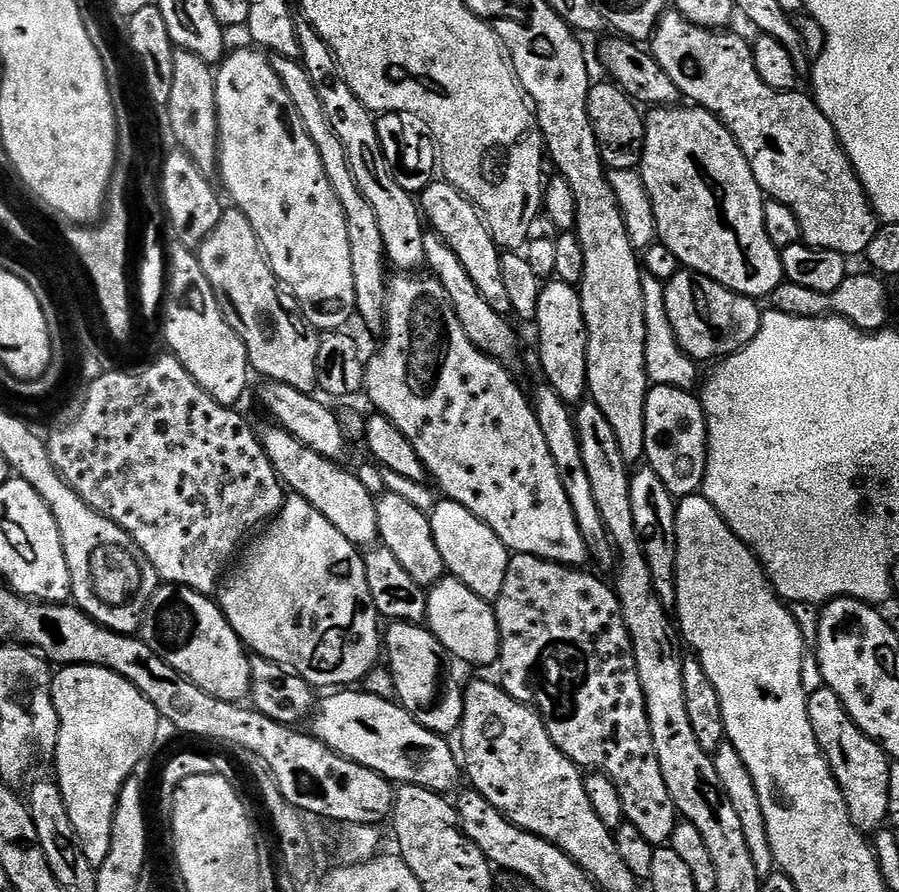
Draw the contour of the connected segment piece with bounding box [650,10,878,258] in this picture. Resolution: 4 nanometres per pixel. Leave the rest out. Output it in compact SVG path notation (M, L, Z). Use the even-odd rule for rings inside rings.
M668 10L660 17L650 37L650 51L658 66L670 74L670 82L678 86L681 97L688 99L689 96L695 107L714 114L724 123L726 130L730 130L734 142L738 142L742 154L746 154L750 170L754 170L754 178L765 197L794 210L803 243L841 252L849 258L855 258L859 252L860 255L867 253L878 227L878 217L836 137L834 126L830 126L826 114L822 114L811 95L803 96L800 90L780 92L777 88L766 86L754 66L751 43L730 33L728 30L699 28L680 12Z

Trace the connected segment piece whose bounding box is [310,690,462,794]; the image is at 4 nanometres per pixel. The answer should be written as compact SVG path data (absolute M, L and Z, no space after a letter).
M336 690L325 696L328 697L321 704L319 701L318 707L311 717L310 732L330 750L334 750L339 756L346 757L347 760L353 760L382 774L396 786L417 784L428 788L431 792L441 794L455 793L461 787L459 784L460 780L462 784L462 764L454 748L454 753L452 753L452 748L448 745L449 741L422 727L396 700L378 698L363 690Z

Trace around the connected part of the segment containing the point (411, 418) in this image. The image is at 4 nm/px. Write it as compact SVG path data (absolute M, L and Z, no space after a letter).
M396 274L388 281L388 310L386 323L382 333L384 345L376 352L376 357L367 361L364 370L364 392L367 393L371 407L381 416L394 422L402 434L414 446L420 461L424 463L424 469L429 474L431 483L444 491L443 495L449 500L466 506L498 538L506 545L509 553L530 554L543 560L552 560L556 564L567 564L569 566L583 565L583 560L589 559L586 542L582 542L582 530L578 530L578 522L574 522L574 510L570 510L570 498L566 498L566 490L562 490L562 478L558 478L558 466L554 466L554 458L550 458L550 446L546 446L546 437L542 435L542 426L538 426L536 412L532 408L532 400L524 397L522 389L516 385L513 373L505 368L500 361L493 356L487 356L470 338L466 338L466 330L462 330L462 322L458 322L458 314L454 314L454 306L450 302L450 294L442 290L438 281L432 279L428 274Z

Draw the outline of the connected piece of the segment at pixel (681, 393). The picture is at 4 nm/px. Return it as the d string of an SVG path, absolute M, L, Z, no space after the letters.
M652 386L646 398L646 464L666 482L666 490L670 490L673 498L695 496L704 486L704 471L708 465L708 419L704 417L703 403L694 397L686 390Z

